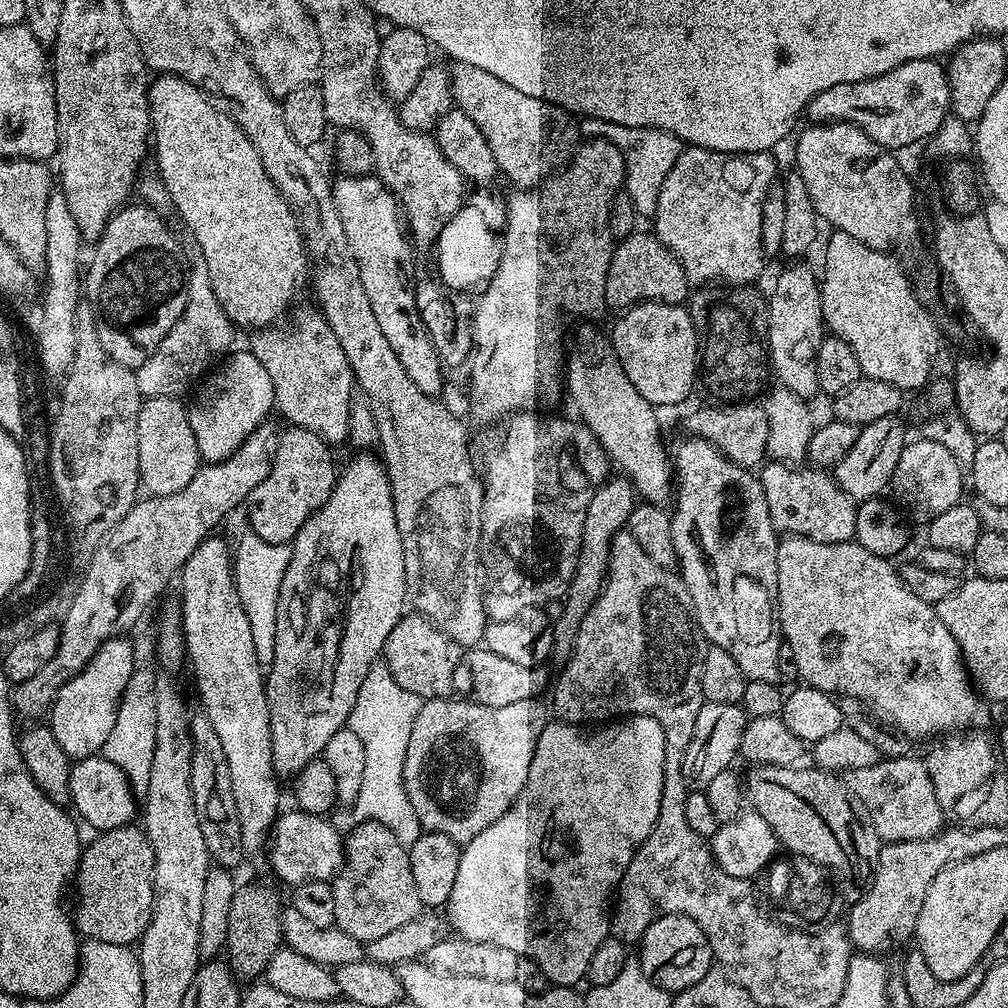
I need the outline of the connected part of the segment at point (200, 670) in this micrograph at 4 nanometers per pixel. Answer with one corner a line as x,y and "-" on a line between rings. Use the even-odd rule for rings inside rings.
209,535
208,539
204,540
198,546
198,550
194,550
194,554
190,554
190,558
184,563
183,568
178,573
178,585
180,584
180,596
184,599
182,603
182,619
184,622
184,650
187,659
192,660
192,672
196,675
196,692
200,695
200,704
203,715
210,718
210,726
214,726
214,730
218,734
218,739
222,742
222,750
226,753
226,767
230,770
230,787
234,789
234,806
238,810
238,822
242,830
242,846
245,853
265,851
266,845
270,840
272,825
275,824
278,813
281,811
280,805
280,784
278,775
274,766
274,754
271,752
271,734
270,730
270,710
266,702
266,672
255,656
253,635
250,634
249,619
246,618
246,611
243,610
242,601
239,598
238,590
236,589
235,578
233,576
233,549
228,548
228,544
224,540
219,540
219,535

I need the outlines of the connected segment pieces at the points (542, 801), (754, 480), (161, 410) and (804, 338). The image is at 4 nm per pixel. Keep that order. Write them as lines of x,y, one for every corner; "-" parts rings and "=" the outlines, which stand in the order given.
629,716
605,723
603,726
549,722
538,738
538,746
534,750
534,758
530,762
530,774
526,778
522,794
518,794
510,810
506,810
506,814
502,814
498,822
486,826
486,830
482,830
478,838
463,845
458,862
458,878
454,878
454,890
450,890
450,898
446,905
447,919
451,927
452,924
456,927
453,928
455,935
474,942
502,946
502,950
514,950
516,956
525,956
538,962
538,966
542,966
542,974
546,974
549,985
579,985
579,980
583,981
588,975
590,958
594,958
594,950
598,950
598,946
602,946
602,942
609,939
610,901
619,889
620,879
626,874
626,866
630,866
634,854
640,848
640,843
648,837
658,818
662,802
665,754
666,742
662,726
658,726
658,722
649,716
=
692,434
687,437
689,440
680,440
676,444
676,452
671,453
672,466
674,469
674,504
676,509
671,509
672,518
672,541
676,551
678,561
678,572
682,577
684,585
688,588
688,593
694,606
694,614
698,618
698,626
702,630
705,641
713,648
726,650
734,662
742,670
742,674
748,680
758,682
777,683
781,679
778,668
778,646
782,643
781,633
778,631
778,605
776,603
776,591
778,590
778,533
770,522
770,509
766,506
766,494
760,485
759,475
755,471
744,468
740,464
735,464
730,458
726,458
710,442
700,439
=
150,396
140,405
138,414
138,462
140,463
140,482
148,496
178,494
182,486
194,478
202,463
198,442
194,442
194,430
190,430
190,418
183,399
175,396
=
792,262
789,268
780,272
776,285
772,288
772,296
768,301
768,354
772,361
772,371
779,387
788,388
794,394
805,398
812,398
820,392
818,386
818,370
816,369
816,355
818,346
824,341
826,325
822,314
822,302
820,301
820,282
817,273
812,273
804,262

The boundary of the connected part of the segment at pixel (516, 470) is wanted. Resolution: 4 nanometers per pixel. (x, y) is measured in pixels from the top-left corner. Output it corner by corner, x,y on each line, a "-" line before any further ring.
513,414
503,421
502,426
488,426
484,437
480,440
480,452
478,448
478,464
482,469
484,482
484,505
482,506
482,568
486,573
486,587
484,589
484,611
488,614
489,621
514,618
521,610
538,608
550,602
551,599
561,599
567,593
570,570
575,568
580,557
580,543
582,542
582,530
588,513
588,503
593,493
593,486
599,486
609,479
610,461
600,443
586,425
579,419
552,420
547,424
544,420
538,420
534,414

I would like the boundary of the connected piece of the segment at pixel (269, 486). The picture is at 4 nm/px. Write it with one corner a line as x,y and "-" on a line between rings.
288,426
279,433
270,474
248,496
247,527
258,538
271,544
291,545
309,518
330,498
336,485
338,464
332,461
333,449
314,430

